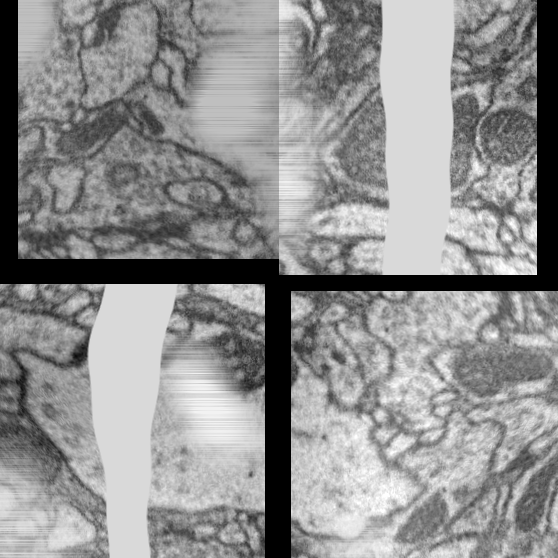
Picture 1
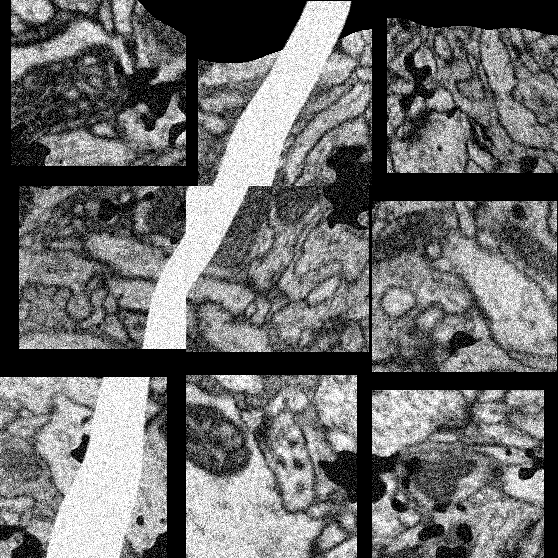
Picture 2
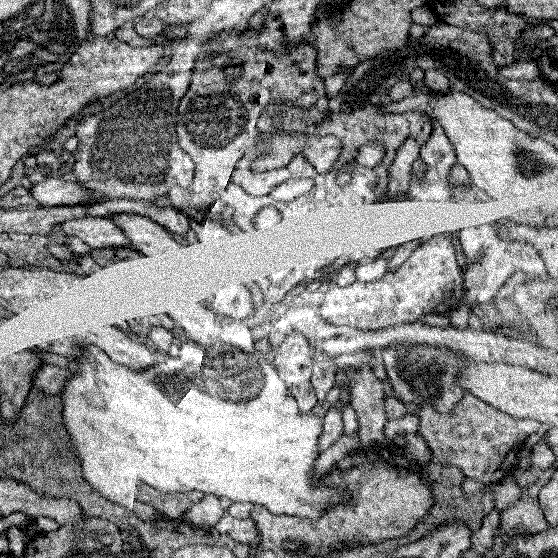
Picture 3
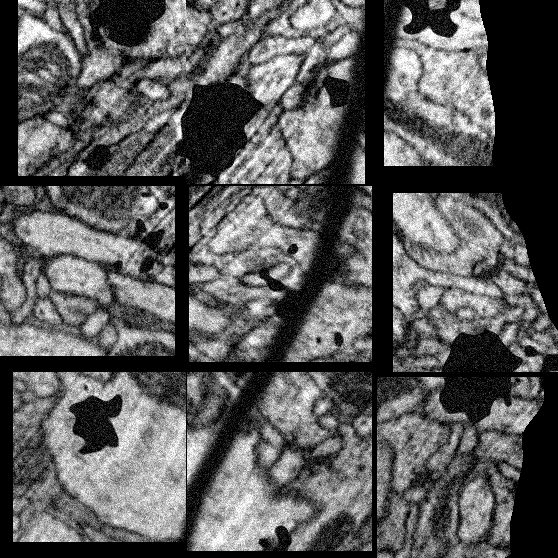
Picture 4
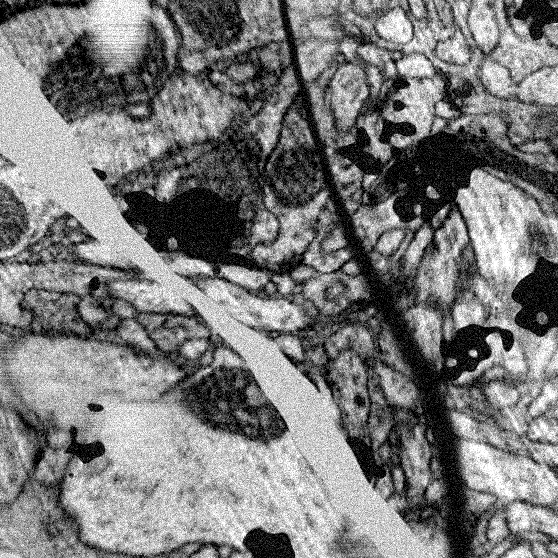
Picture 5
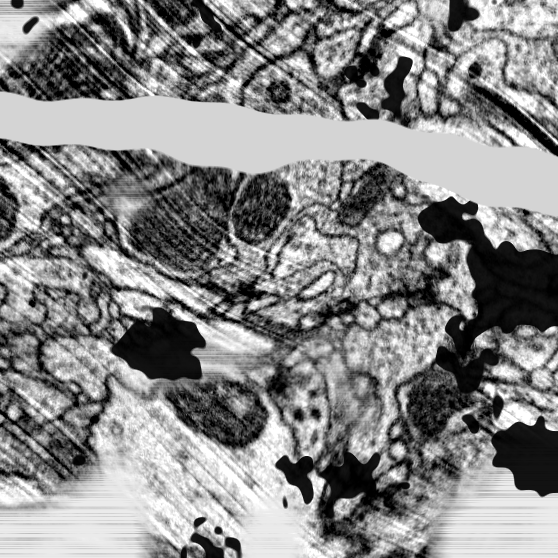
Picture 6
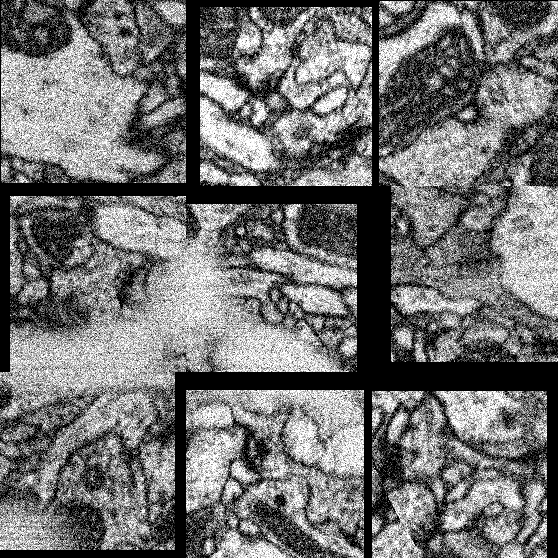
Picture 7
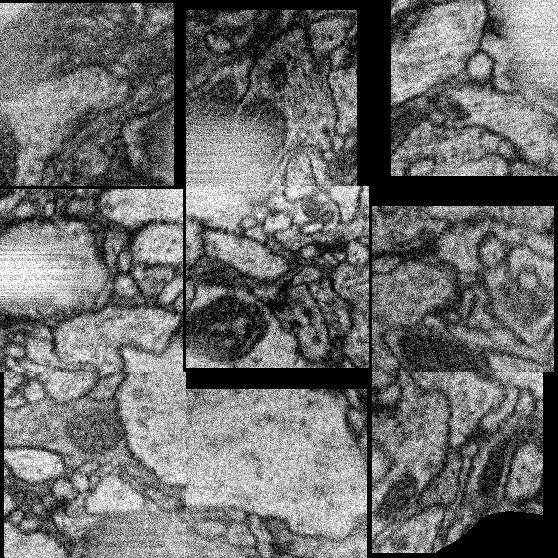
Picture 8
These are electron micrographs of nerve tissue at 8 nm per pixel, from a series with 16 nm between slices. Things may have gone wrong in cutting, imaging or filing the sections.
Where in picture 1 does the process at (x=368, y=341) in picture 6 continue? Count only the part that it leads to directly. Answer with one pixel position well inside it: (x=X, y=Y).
(x=442, y=313)

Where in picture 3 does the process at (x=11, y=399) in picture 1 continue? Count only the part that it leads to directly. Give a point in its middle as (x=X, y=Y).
(x=51, y=379)

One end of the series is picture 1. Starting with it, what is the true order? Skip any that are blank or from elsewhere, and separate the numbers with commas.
1, 8, 4, 6, 2, 7, 5, 3

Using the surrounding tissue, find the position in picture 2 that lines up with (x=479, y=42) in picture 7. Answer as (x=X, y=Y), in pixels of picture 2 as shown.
(x=130, y=64)

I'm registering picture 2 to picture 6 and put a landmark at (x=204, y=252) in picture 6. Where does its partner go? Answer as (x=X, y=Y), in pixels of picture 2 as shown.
(x=248, y=238)

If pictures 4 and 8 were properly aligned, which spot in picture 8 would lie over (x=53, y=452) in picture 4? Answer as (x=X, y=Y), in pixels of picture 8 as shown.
(x=121, y=422)

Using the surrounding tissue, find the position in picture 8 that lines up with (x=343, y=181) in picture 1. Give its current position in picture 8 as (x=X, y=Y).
(x=138, y=162)

